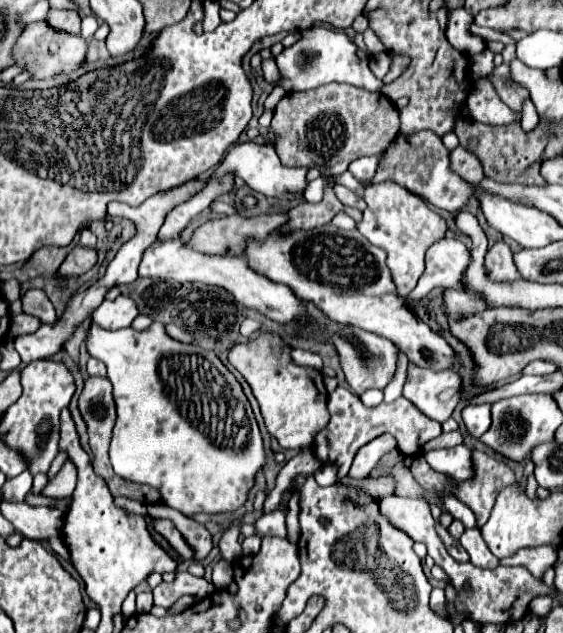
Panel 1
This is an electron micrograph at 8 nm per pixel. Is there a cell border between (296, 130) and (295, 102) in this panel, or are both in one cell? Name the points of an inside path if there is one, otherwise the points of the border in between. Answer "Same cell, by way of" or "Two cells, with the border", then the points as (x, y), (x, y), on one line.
Same cell, by way of (300, 116)

